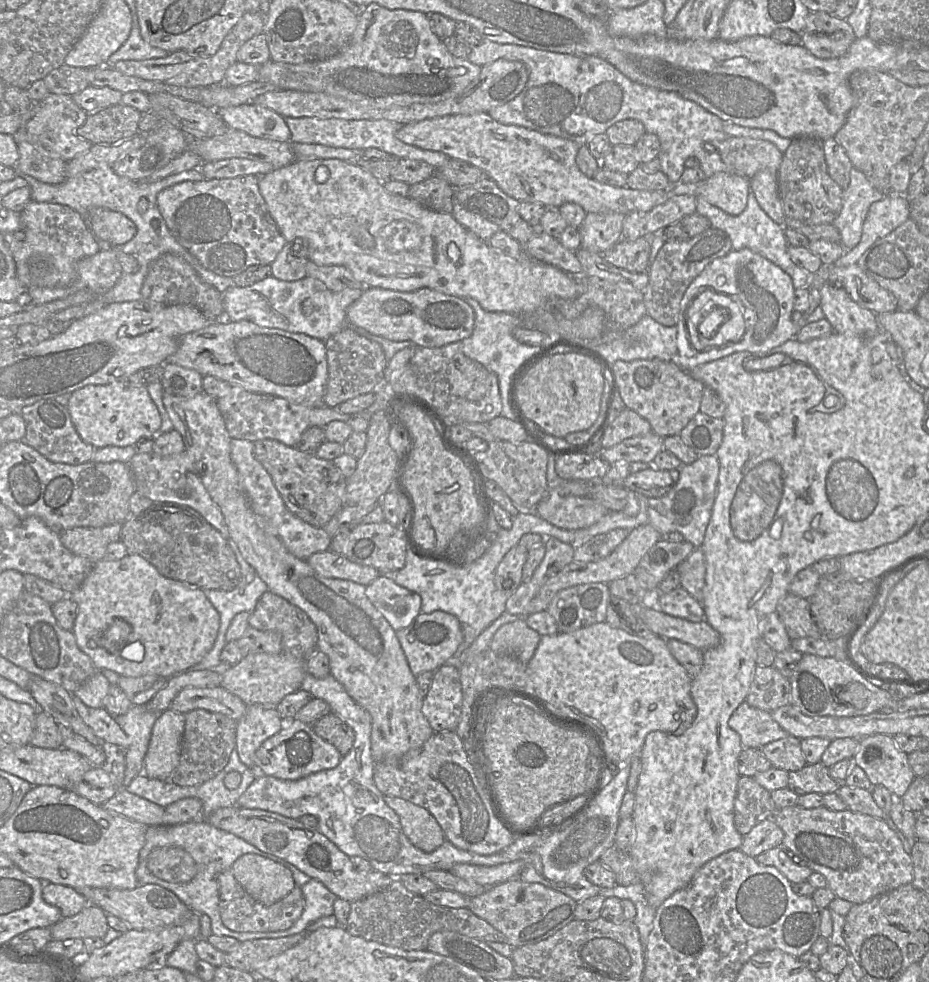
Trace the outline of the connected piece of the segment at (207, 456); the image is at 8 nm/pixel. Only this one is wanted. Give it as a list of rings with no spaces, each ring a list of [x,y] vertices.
[[[200,392],[194,397],[185,398],[179,396],[173,396],[167,393],[163,393],[163,403],[167,411],[167,414],[174,426],[174,429],[180,433],[183,438],[186,453],[193,458],[194,462],[197,462],[197,472],[202,478],[202,483],[206,490],[210,494],[213,501],[218,505],[221,510],[225,522],[227,524],[230,538],[236,543],[238,549],[241,552],[242,557],[254,568],[258,576],[266,583],[268,591],[281,596],[286,599],[291,604],[297,606],[303,610],[312,622],[317,627],[318,640],[317,640],[317,650],[325,653],[330,661],[330,674],[333,676],[345,689],[347,694],[361,707],[363,707],[371,716],[371,753],[375,762],[385,762],[385,763],[397,763],[397,761],[403,757],[408,752],[419,749],[434,733],[433,729],[429,725],[428,721],[422,713],[422,695],[420,693],[416,676],[410,670],[409,664],[407,662],[406,656],[401,648],[400,642],[396,636],[396,631],[391,627],[389,622],[385,617],[375,608],[371,601],[366,597],[365,590],[366,586],[362,584],[355,583],[350,580],[337,579],[337,578],[326,578],[319,575],[306,560],[299,559],[291,554],[280,538],[273,535],[267,530],[267,526],[264,526],[264,520],[254,513],[250,507],[249,501],[240,485],[239,475],[237,469],[231,459],[231,437],[225,426],[224,419],[217,405],[217,397],[212,397],[205,392]]]

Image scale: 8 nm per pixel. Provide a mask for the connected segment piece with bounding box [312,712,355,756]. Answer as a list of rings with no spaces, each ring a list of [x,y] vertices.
[[[333,713],[322,716],[312,727],[320,738],[332,744],[342,756],[351,750],[355,738],[354,731]]]

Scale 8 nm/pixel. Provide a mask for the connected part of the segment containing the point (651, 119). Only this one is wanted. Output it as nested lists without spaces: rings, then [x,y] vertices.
[[[483,40],[481,44],[472,48],[467,59],[481,67],[498,59],[520,61],[529,67],[529,78],[521,93],[511,101],[494,107],[488,112],[493,119],[502,124],[522,126],[543,134],[572,140],[582,146],[587,145],[594,136],[605,133],[616,122],[636,119],[643,123],[646,132],[655,134],[659,138],[661,151],[657,157],[661,162],[660,171],[668,177],[672,185],[681,182],[685,161],[690,157],[699,159],[700,168],[706,178],[716,173],[713,169],[724,168],[724,165],[718,161],[718,152],[716,152],[716,160],[714,161],[714,149],[706,149],[706,143],[711,142],[704,141],[705,133],[709,133],[711,130],[718,131],[719,127],[723,126],[724,121],[722,119],[675,92],[659,90],[630,80],[612,64],[600,57],[556,53],[516,44],[500,44]]]

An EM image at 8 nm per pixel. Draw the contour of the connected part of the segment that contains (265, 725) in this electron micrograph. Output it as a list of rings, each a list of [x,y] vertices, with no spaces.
[[[252,704],[246,707],[244,716],[237,721],[236,749],[241,762],[254,768],[256,751],[268,738],[277,734],[285,725],[277,707]]]

